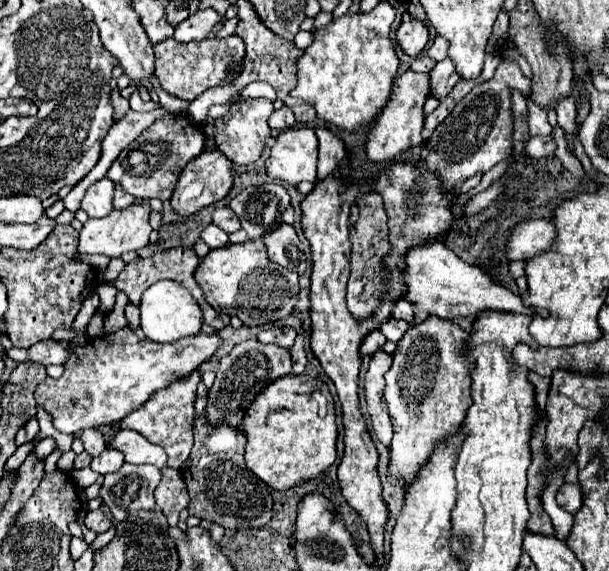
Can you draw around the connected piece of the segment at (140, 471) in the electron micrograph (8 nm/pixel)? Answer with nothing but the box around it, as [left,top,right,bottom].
[100,463,160,521]

